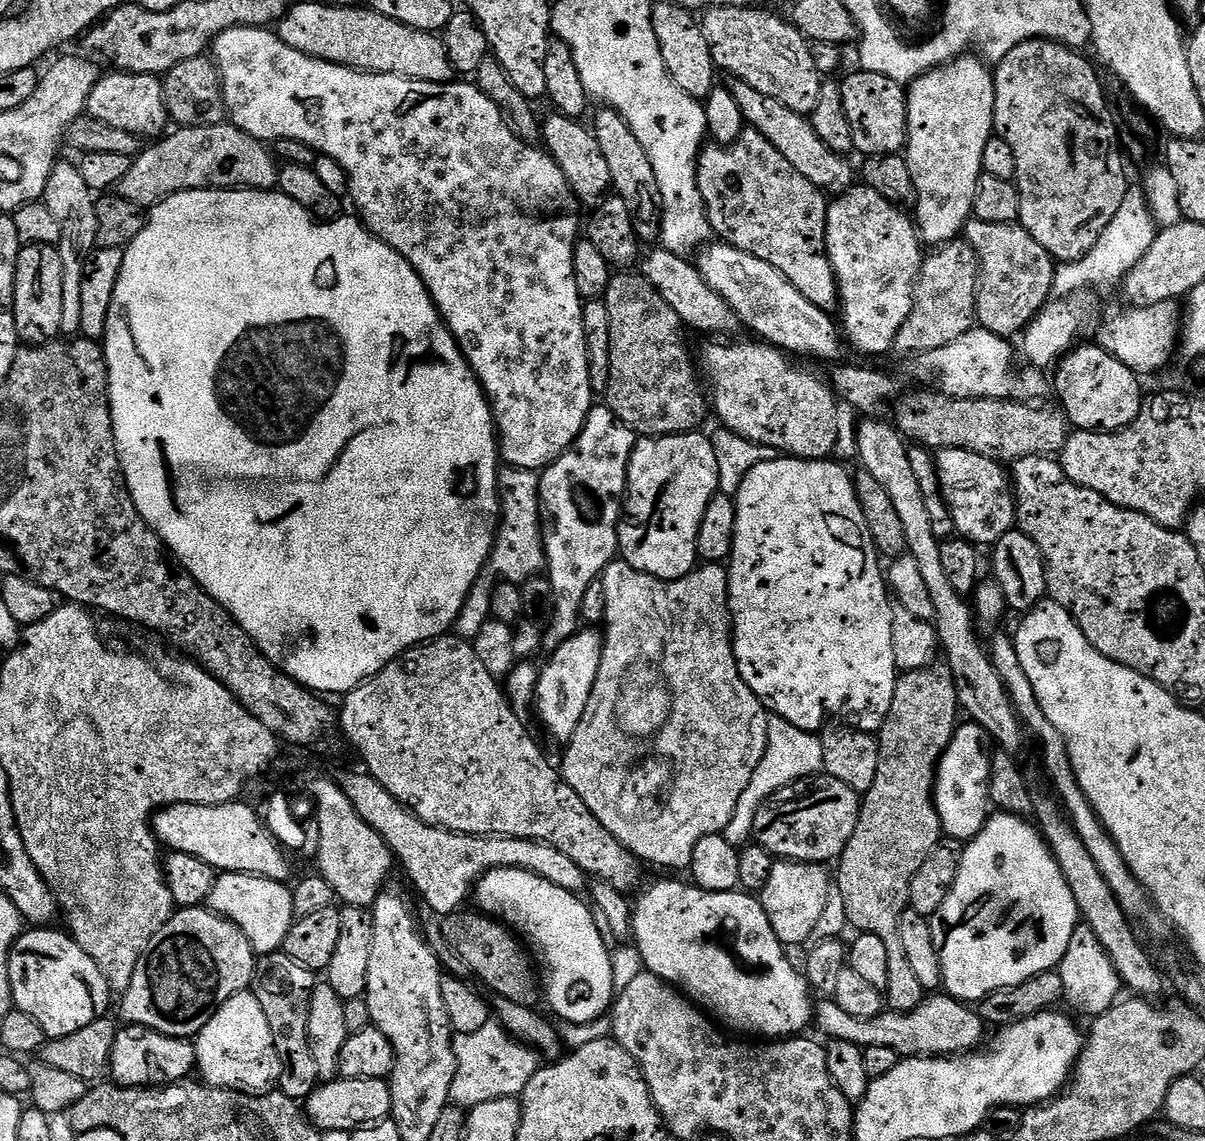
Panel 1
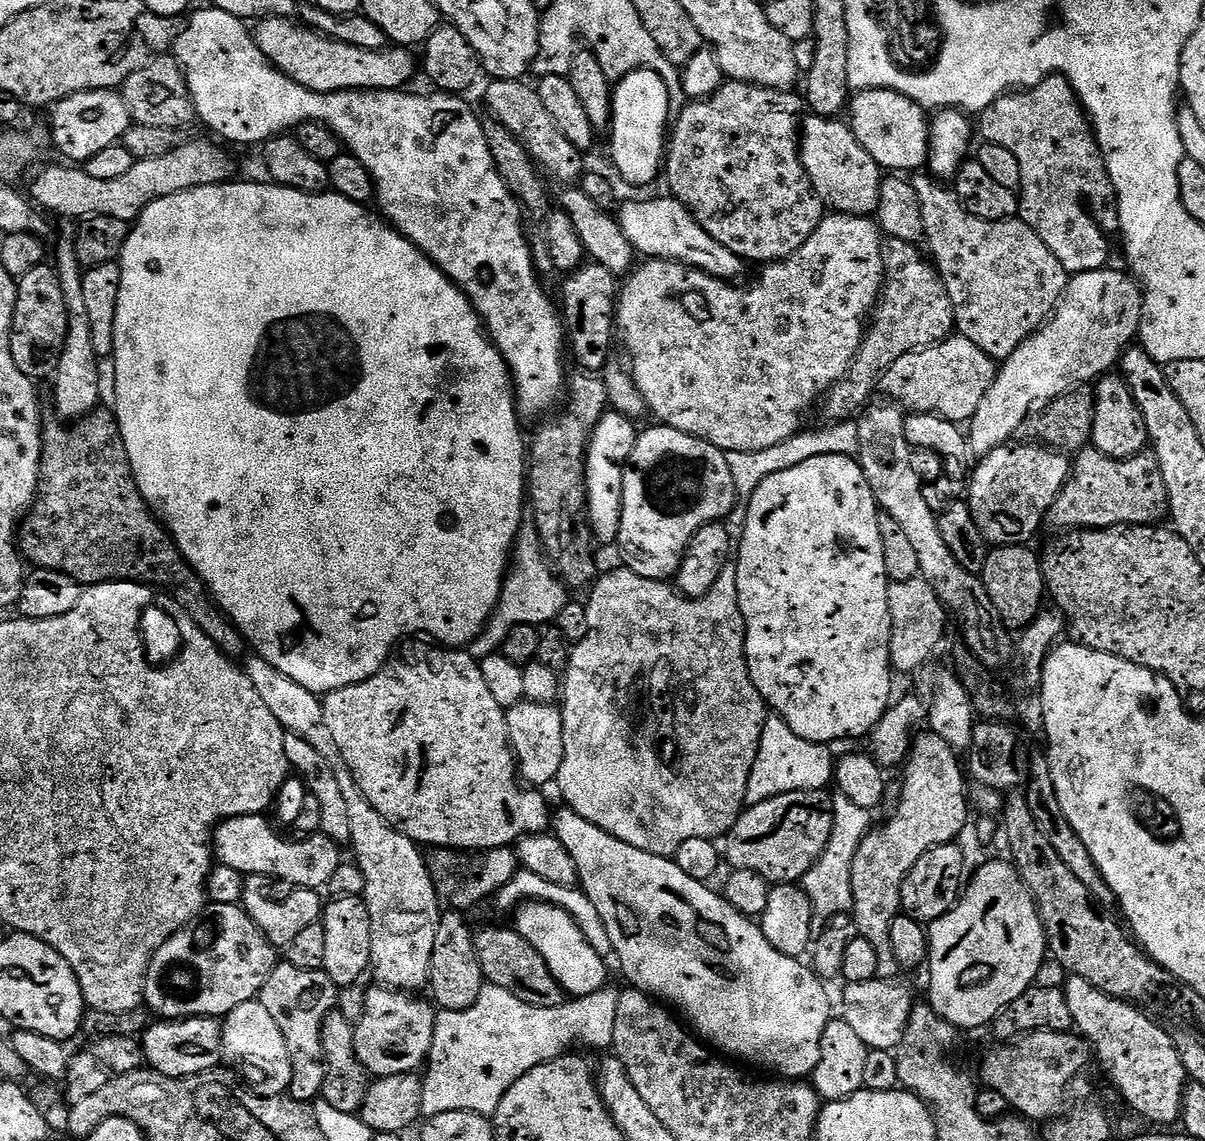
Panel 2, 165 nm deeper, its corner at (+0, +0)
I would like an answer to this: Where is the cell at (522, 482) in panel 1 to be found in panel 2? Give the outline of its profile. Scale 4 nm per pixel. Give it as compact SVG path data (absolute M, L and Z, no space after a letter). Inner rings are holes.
M525 522L520 525L516 542L512 545L512 554L504 585L484 628L472 639L470 651L475 660L485 660L490 654L501 651L506 642L506 634L514 626L534 624L537 626L551 625L564 612L568 604L568 592L563 580L556 575L540 541L540 534L535 523Z

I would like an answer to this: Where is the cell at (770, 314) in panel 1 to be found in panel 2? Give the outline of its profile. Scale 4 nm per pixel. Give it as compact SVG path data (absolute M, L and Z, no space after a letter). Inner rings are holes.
M664 194L661 200L640 200L637 204L624 204L618 211L618 219L622 226L622 234L632 243L632 247L644 258L659 260L676 260L679 264L687 264L690 268L698 268L720 280L735 281L746 268L745 261L736 256L722 242L710 238L706 230L690 214L682 202L671 195Z

